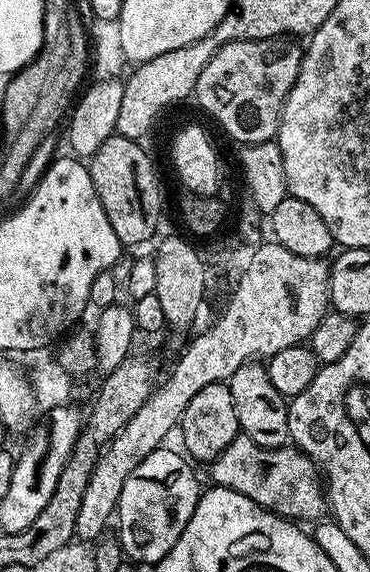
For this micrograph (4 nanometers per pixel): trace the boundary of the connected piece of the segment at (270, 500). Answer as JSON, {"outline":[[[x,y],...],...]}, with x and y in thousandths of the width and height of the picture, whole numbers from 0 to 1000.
{"outline":[[[649,755],[627,776],[595,790],[584,806],[565,809],[562,822],[578,834],[576,848],[627,853],[627,860],[670,867],[670,874],[754,899],[759,906],[805,916],[846,916],[884,897],[881,858],[862,816],[792,776],[724,783]]]}

